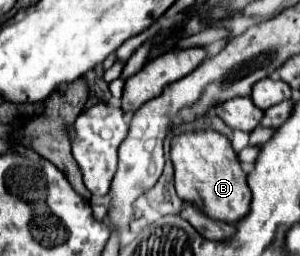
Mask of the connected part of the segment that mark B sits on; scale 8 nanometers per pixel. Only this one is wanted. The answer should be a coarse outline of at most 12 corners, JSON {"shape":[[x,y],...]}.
{"shape":[[227,136],[171,140],[175,190],[231,224],[251,202]]}

